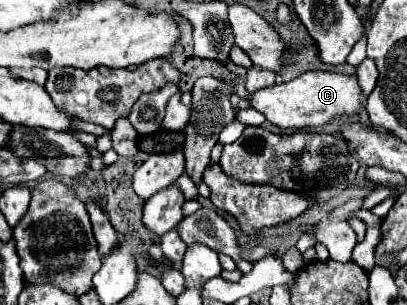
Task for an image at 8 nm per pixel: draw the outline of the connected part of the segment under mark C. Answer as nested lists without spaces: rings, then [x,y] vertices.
[[[305,72],[295,80],[261,88],[249,94],[249,104],[279,128],[315,128],[327,124],[331,118],[353,116],[363,110],[357,78],[333,72]]]

